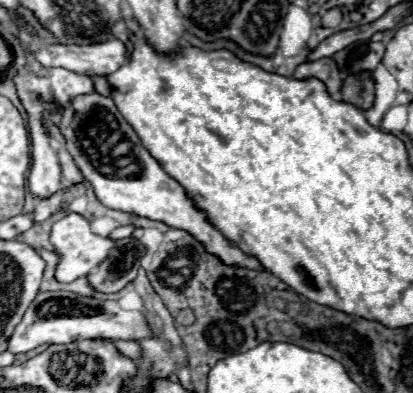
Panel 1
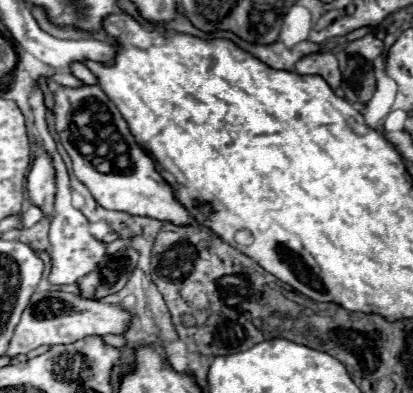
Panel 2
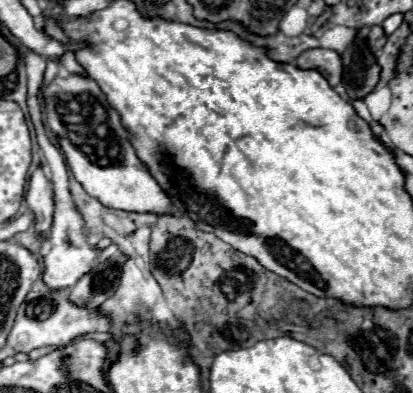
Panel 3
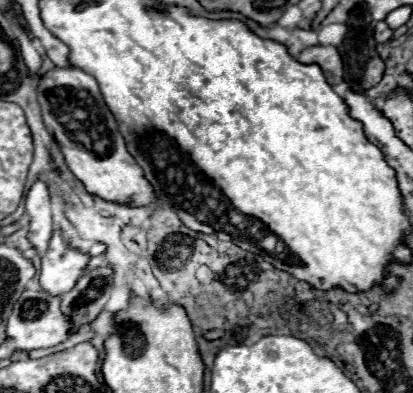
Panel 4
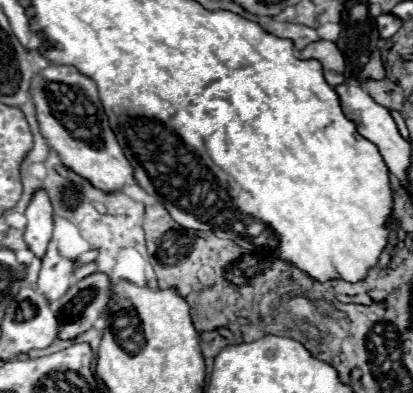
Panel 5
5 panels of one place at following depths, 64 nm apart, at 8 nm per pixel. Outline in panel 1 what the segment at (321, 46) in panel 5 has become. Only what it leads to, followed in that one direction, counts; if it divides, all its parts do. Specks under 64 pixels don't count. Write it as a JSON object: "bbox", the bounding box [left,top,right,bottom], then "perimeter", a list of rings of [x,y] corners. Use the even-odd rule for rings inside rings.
{"bbox":[294,58,342,98],"perimeter":[[[320,58],[320,60],[314,60],[314,62],[302,62],[296,72],[294,72],[294,78],[318,78],[322,80],[326,86],[328,86],[328,92],[338,98],[338,92],[340,92],[340,86],[342,86],[342,80],[340,80],[340,74],[338,74],[338,66],[332,58]]]}

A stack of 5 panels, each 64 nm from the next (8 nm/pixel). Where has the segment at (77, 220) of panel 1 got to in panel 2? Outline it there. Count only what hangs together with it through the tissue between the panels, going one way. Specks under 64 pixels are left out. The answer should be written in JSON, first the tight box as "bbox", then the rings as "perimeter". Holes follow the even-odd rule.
{"bbox":[30,86,106,286],"perimeter":[[[34,86],[30,98],[30,108],[34,114],[34,126],[40,138],[40,144],[44,148],[44,152],[52,158],[54,162],[54,170],[56,170],[56,214],[50,222],[50,284],[62,286],[62,284],[74,284],[78,282],[82,276],[86,276],[88,272],[92,272],[96,268],[96,264],[100,264],[100,260],[106,256],[106,244],[96,240],[90,232],[88,232],[88,220],[86,216],[76,210],[72,206],[72,194],[70,194],[70,180],[68,180],[68,170],[56,150],[56,142],[52,140],[48,126],[46,126],[46,106],[44,106],[44,96],[42,90],[38,86]]]}

